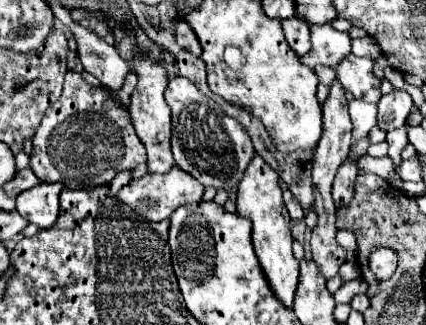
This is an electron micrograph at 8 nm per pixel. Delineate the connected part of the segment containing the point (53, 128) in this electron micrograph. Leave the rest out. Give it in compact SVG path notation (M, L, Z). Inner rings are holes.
M74 71L66 73L62 95L46 109L32 141L30 169L40 181L62 181L68 189L98 185L98 163L114 163L116 171L146 163L146 149L134 133L128 111L110 99L106 87L94 87Z

